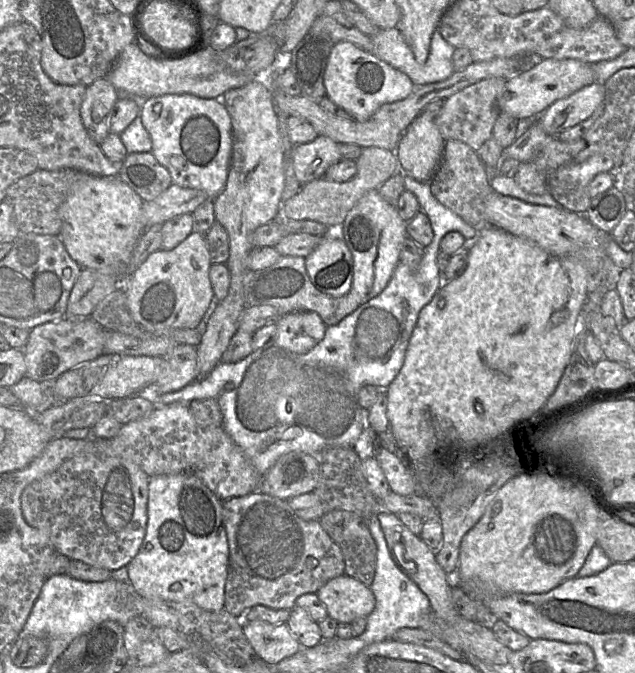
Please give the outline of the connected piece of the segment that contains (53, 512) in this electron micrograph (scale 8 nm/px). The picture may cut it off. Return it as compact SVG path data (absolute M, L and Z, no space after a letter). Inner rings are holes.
M77 456L23 490L22 512L26 522L42 531L57 552L112 572L127 567L142 545L149 483L150 477L131 461Z

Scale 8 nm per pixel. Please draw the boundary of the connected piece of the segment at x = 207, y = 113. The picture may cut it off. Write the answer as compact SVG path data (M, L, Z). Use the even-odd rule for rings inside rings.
M166 94L146 99L140 114L152 141L151 153L170 173L175 185L204 191L214 199L225 187L233 148L231 117L221 99L190 94Z

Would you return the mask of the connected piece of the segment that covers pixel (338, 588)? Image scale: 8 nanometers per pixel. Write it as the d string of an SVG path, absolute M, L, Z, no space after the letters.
M345 574L326 582L316 594L325 605L328 617L338 623L351 623L359 617L367 617L376 603L369 586Z

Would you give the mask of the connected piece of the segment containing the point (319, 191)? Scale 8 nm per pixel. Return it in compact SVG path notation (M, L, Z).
M377 146L362 148L356 159L357 173L348 181L335 182L325 177L303 184L298 193L284 201L281 214L293 220L313 220L337 229L342 225L348 212L368 191L379 187L398 171L398 159L395 151Z

